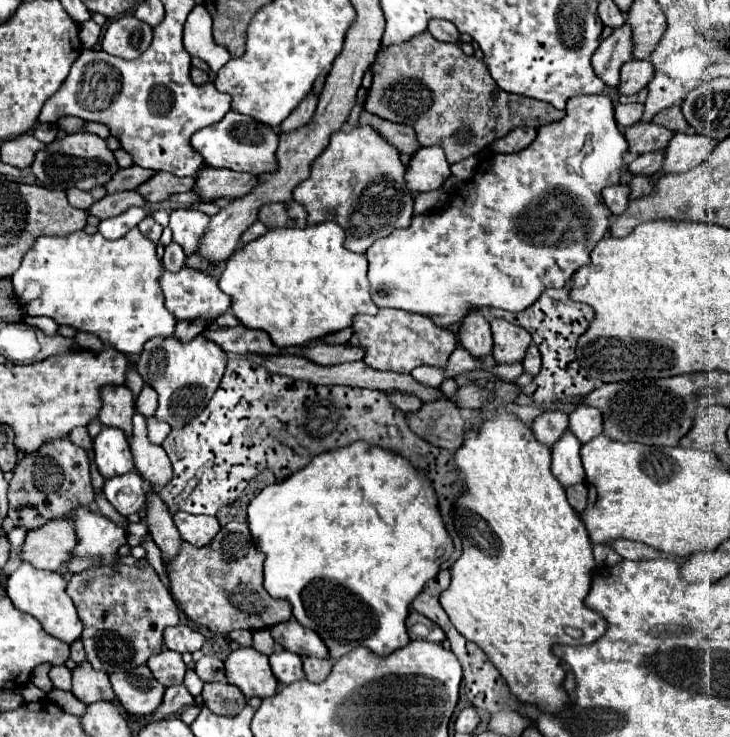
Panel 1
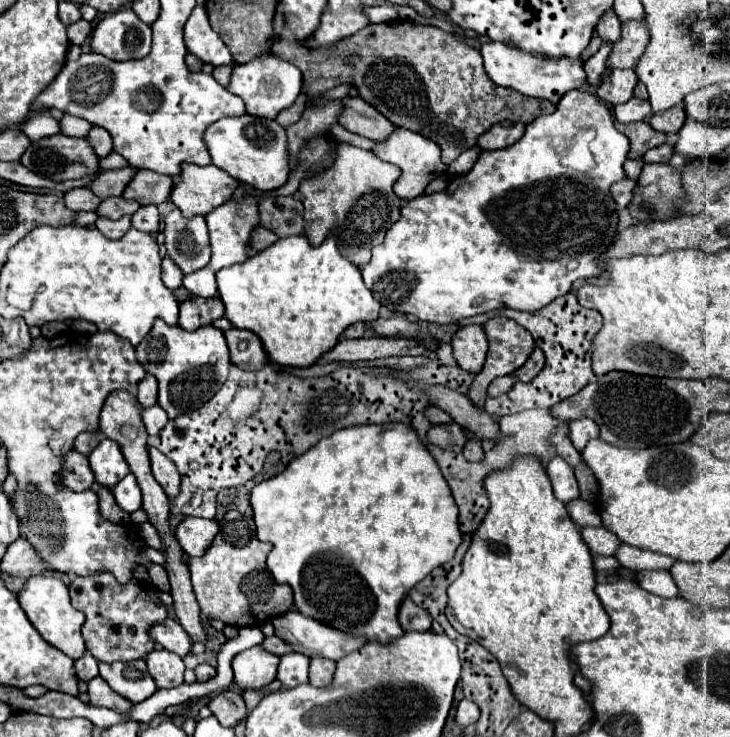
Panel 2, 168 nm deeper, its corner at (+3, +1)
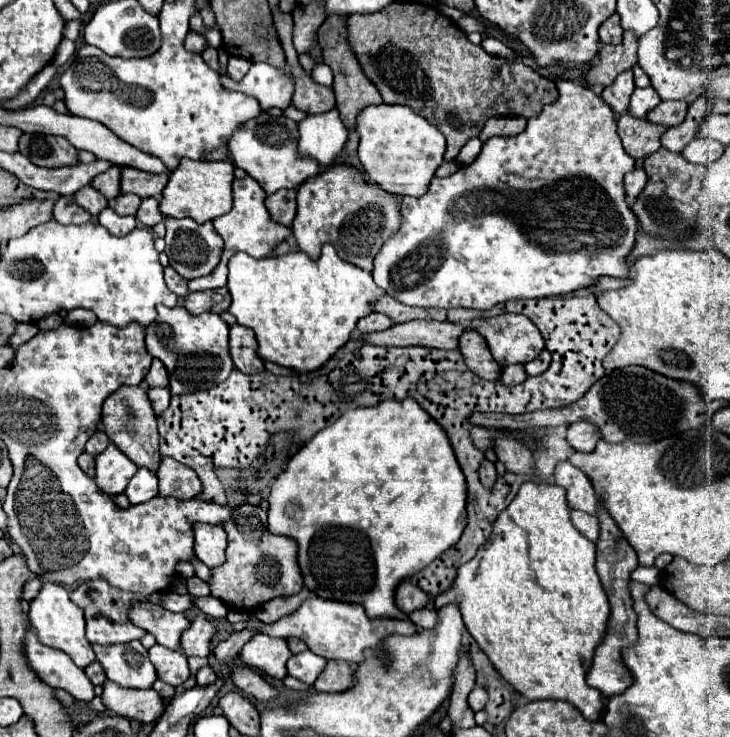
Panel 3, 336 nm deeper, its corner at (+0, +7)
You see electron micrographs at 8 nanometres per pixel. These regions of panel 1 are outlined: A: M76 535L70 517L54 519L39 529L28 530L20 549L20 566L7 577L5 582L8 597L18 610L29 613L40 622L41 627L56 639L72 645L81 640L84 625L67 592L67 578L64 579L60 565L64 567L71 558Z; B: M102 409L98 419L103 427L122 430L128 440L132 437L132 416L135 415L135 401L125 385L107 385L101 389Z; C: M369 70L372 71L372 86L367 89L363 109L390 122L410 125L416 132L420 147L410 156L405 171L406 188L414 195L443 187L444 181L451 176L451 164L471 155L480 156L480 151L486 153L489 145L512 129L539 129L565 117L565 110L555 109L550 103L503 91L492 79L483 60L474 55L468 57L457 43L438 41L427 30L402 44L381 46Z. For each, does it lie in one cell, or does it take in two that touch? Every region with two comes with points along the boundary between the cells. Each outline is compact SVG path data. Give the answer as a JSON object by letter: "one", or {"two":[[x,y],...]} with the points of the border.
{"A":{"two":[[22,562],[27,561],[40,569],[60,571]]},"B":"one","C":{"two":[[420,146],[437,145],[443,151],[445,158],[450,164]]}}

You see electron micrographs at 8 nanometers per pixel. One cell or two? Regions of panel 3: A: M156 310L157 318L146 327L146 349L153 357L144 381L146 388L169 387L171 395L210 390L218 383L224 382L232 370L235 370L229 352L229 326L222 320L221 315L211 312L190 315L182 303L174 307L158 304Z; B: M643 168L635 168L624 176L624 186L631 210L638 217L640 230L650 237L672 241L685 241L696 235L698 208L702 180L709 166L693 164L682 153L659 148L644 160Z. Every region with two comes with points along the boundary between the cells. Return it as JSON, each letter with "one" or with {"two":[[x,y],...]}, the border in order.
{"A":{"two":[[153,359],[159,359],[165,366],[169,386]]},"B":{"two":[[643,168],[646,175],[646,183],[630,202]]}}

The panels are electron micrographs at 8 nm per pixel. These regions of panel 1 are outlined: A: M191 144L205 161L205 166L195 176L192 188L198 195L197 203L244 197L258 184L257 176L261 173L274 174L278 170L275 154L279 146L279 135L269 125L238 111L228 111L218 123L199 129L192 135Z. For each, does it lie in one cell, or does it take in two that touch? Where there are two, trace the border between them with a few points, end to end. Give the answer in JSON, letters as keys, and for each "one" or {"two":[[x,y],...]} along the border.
{"A":{"two":[[205,166],[230,168],[232,170],[249,172],[256,176]]}}

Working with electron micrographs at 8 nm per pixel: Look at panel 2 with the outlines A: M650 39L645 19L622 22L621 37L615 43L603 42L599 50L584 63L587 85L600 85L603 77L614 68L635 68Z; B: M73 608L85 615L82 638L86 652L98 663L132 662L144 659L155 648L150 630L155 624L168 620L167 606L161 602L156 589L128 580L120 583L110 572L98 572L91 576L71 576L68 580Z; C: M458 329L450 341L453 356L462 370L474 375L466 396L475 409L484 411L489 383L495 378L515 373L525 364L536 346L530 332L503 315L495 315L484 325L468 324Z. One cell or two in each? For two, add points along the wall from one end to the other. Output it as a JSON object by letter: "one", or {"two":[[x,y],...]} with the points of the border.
{"A":{"two":[[614,43],[606,59],[609,69]]},"B":"one","C":{"two":[[483,325],[488,345],[482,368],[474,375]]}}

